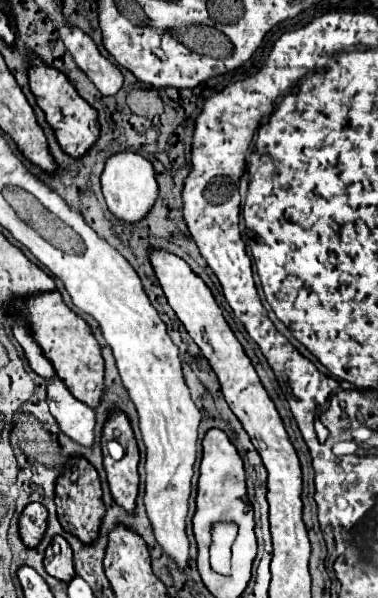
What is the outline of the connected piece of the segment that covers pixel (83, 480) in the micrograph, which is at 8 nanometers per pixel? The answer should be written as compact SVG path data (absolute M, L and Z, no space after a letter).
M74 456L66 462L66 470L56 482L56 506L58 506L58 520L66 532L74 534L84 544L92 544L94 538L98 538L98 528L102 524L102 516L106 510L102 502L98 472L84 458Z

